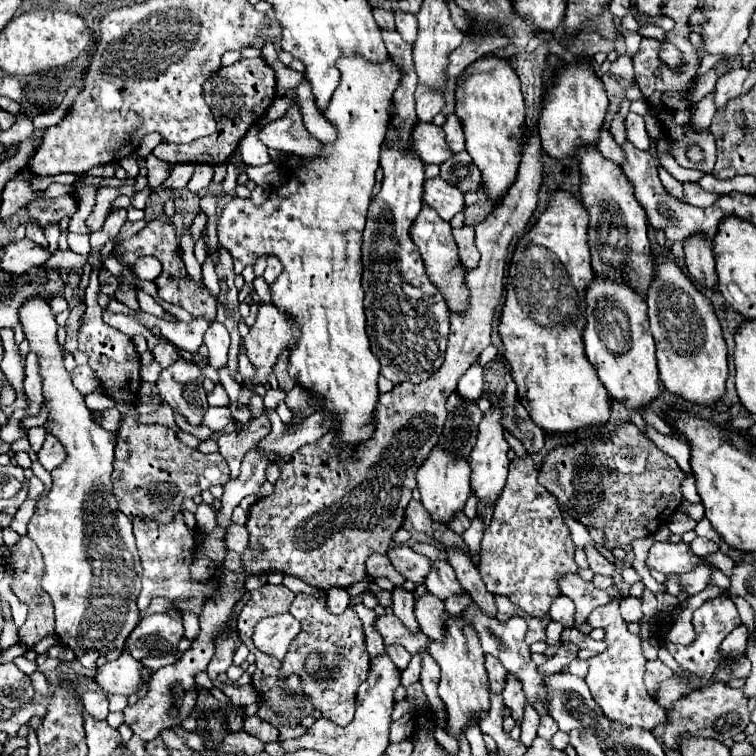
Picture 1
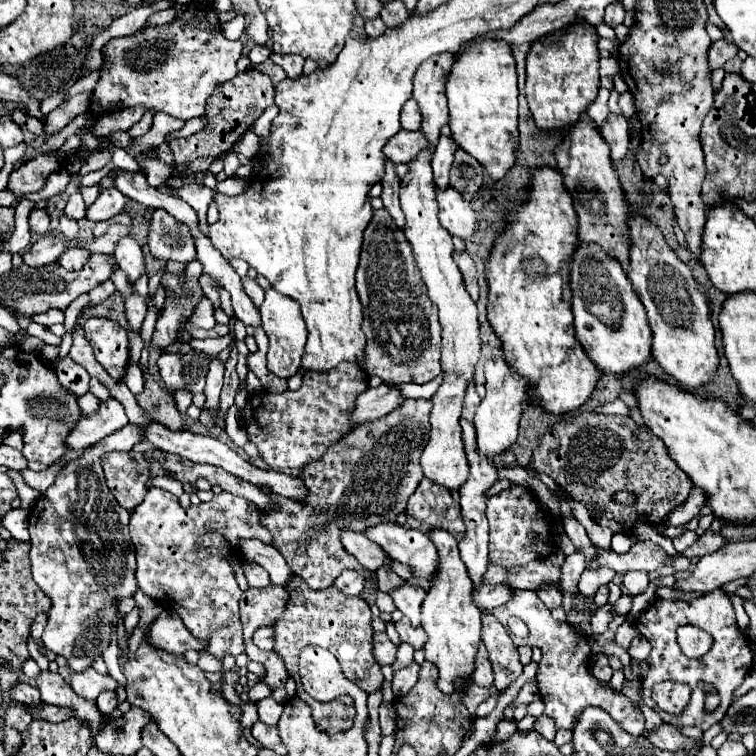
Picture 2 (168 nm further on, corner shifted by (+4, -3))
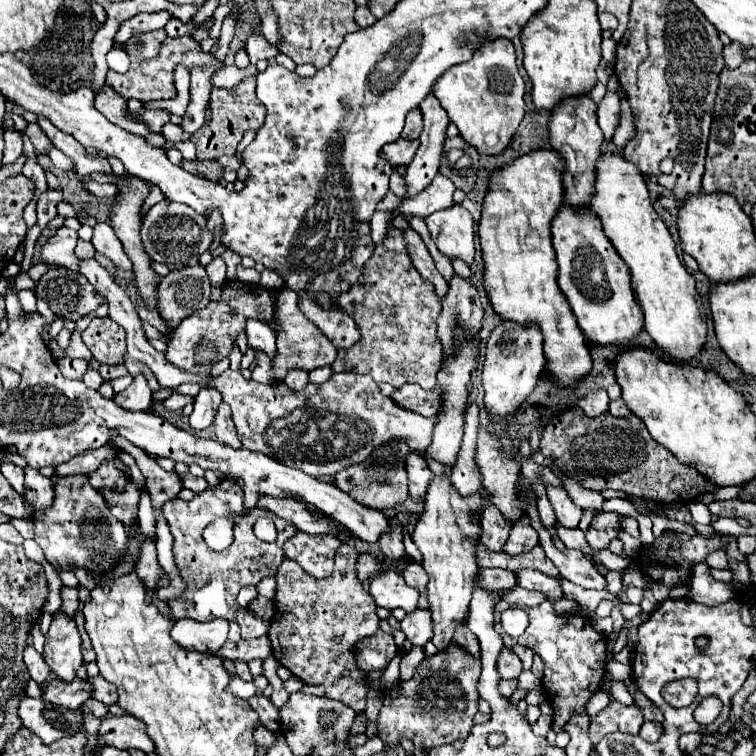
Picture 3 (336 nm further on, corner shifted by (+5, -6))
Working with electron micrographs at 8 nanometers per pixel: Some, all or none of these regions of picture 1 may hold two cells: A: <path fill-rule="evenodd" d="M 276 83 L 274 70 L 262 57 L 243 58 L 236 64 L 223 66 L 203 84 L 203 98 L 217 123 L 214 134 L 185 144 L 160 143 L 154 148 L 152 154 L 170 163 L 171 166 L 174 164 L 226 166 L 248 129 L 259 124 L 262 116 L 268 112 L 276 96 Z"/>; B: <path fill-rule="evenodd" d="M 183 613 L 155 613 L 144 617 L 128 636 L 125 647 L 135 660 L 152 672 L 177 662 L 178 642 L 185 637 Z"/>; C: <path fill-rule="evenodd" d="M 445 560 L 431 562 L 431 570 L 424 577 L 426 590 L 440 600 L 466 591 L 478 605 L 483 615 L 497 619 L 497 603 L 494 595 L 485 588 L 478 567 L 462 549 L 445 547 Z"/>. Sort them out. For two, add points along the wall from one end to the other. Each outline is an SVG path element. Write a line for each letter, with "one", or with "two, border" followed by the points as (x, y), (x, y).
A: one
B: two, border (172, 654), (167, 653), (161, 656), (148, 655), (138, 660)
C: two, border (447, 559), (455, 574), (455, 578), (463, 590)

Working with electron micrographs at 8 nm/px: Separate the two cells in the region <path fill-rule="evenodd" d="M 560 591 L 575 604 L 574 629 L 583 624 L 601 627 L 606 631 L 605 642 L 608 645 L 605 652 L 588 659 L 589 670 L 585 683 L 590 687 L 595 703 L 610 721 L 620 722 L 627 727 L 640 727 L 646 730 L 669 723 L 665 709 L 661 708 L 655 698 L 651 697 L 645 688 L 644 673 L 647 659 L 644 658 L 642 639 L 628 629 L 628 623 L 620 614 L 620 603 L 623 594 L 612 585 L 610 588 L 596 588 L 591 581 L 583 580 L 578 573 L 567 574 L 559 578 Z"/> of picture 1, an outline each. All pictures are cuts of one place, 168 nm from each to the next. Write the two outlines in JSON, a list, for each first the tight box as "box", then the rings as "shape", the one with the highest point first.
[{"box":[559,573,623,629],"shape":[[[578,573],[559,578],[559,587],[561,593],[575,604],[574,629],[586,624],[594,609],[608,604],[613,597],[623,597],[616,586],[612,585],[606,589],[596,588],[591,581],[583,580]]]},{"box":[585,597,669,731],"shape":[[[613,597],[608,604],[594,609],[588,617],[587,622],[590,626],[601,627],[606,631],[605,642],[608,649],[588,659],[590,667],[585,683],[590,687],[595,703],[598,703],[610,721],[651,731],[661,724],[669,723],[669,717],[645,688],[647,659],[642,653],[642,639],[630,632],[628,623],[622,618],[619,609],[621,600],[619,597]]]}]

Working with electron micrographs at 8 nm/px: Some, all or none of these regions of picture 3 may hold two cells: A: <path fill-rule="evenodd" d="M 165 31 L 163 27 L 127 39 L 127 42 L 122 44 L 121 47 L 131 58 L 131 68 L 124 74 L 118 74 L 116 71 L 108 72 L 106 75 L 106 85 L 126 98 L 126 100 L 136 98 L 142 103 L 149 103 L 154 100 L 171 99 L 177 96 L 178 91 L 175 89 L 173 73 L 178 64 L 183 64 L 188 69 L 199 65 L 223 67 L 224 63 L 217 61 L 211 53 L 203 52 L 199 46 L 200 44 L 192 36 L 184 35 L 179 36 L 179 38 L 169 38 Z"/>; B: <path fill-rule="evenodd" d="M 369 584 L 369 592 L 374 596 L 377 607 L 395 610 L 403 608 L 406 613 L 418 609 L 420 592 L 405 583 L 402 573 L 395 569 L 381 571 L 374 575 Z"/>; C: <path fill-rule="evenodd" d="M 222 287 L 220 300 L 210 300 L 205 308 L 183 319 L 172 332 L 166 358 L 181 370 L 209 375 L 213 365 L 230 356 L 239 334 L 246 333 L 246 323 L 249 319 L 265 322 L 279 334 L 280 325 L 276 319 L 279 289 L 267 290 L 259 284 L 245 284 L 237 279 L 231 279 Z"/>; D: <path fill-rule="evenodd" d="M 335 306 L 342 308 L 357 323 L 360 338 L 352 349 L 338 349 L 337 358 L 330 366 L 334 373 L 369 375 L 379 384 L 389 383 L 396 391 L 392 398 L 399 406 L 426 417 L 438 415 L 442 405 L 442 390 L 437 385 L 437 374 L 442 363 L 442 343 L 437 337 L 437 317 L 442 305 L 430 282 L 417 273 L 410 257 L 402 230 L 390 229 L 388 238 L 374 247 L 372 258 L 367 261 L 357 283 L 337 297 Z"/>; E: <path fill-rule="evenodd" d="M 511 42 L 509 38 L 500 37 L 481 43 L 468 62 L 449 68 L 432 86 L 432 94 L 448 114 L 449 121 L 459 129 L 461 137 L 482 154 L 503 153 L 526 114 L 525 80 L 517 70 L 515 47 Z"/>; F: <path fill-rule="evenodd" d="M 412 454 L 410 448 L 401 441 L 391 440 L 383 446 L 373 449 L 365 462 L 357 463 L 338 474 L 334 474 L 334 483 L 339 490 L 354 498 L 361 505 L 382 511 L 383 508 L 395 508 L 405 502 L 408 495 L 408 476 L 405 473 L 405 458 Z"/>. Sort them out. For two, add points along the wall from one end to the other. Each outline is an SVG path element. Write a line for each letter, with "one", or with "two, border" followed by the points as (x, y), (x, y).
A: two, border (168, 37), (160, 44), (156, 55), (149, 59), (132, 63)
B: one
C: one
D: two, border (436, 385), (431, 389), (424, 389), (417, 383), (408, 382), (396, 389)
E: one
F: one

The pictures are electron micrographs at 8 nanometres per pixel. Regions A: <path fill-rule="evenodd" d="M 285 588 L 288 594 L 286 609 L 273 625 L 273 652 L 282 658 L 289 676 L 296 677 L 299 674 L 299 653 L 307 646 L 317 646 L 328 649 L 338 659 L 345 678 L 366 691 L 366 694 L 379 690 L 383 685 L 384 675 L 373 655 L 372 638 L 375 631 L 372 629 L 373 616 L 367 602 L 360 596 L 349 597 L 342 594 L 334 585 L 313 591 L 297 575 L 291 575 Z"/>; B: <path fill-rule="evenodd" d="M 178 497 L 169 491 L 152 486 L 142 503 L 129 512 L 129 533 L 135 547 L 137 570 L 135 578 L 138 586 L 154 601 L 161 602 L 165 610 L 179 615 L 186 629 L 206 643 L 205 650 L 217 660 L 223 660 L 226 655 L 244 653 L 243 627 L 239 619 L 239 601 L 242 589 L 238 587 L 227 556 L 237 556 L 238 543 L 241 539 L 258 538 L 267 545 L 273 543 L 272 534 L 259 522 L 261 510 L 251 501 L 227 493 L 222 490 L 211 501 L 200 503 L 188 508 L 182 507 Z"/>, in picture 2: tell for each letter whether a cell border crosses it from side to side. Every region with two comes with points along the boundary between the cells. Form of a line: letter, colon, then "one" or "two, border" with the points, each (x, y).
A: one
B: one

